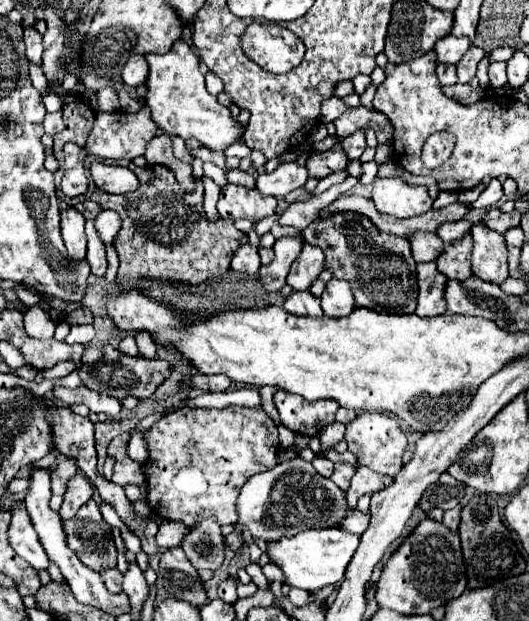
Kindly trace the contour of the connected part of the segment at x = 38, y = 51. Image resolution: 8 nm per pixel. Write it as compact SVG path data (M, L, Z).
M25 27L25 53L27 53L27 59L33 61L35 65L41 65L41 55L43 55L43 45L41 45L41 35L33 29L33 27Z

